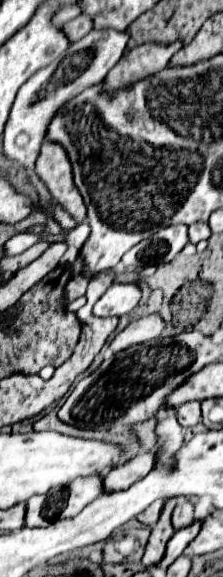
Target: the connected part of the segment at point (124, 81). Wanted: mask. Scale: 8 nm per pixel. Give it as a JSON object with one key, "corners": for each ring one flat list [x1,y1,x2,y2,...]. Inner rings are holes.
{"corners":[[175,41,169,45,161,43,143,43,133,47,129,53,123,55,119,62,105,77,105,89,121,89,133,85,133,81,163,69,173,53,183,47,183,41]]}

